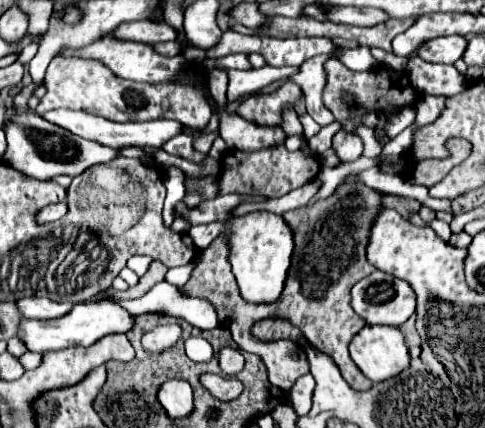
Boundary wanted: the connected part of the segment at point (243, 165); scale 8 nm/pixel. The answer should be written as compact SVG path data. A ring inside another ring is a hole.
M285 147L261 149L253 153L245 151L229 151L223 157L223 171L219 177L221 195L239 193L239 195L263 195L263 197L281 197L291 189L297 189L309 183L319 171L319 163L315 159L307 159L301 151L289 153Z

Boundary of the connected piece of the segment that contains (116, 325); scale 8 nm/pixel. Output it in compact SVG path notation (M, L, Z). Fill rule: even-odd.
M105 297L105 299L99 299L99 301L79 303L65 317L59 317L59 319L53 319L53 321L25 319L25 321L21 321L21 333L17 333L17 335L21 337L21 341L25 341L29 351L47 353L47 351L53 351L53 349L65 349L65 347L77 347L77 345L89 347L105 335L131 331L133 323L135 321L133 321L131 313L127 313L113 297Z

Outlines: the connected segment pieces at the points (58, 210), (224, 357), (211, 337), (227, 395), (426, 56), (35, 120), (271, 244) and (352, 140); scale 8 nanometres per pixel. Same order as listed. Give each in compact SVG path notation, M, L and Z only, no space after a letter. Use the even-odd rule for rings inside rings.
M61 201L61 203L55 203L55 205L47 205L47 207L43 207L43 209L39 211L37 219L39 219L41 223L57 221L57 219L61 219L65 213L67 213L67 203Z
M225 347L219 351L219 367L225 375L235 375L243 369L243 355L239 355L235 349Z
M217 327L213 331L201 331L201 335L203 335L203 339L207 339L213 345L213 349L221 349L225 345L231 345L231 339L229 341L221 341L221 335L229 335L229 331L225 327Z
M205 373L205 375L201 375L201 383L209 389L211 395L219 397L221 401L235 399L241 393L241 381L237 381L235 377L223 377L223 375Z
M447 35L429 39L421 45L421 59L429 63L445 63L453 65L465 51L467 39L461 35Z
M27 85L19 91L19 95L15 97L15 107L19 109L19 115L5 127L5 135L7 135L7 153L3 157L3 161L7 165L11 165L13 169L35 177L35 179L53 179L57 175L69 175L69 177L77 177L81 175L85 169L99 165L99 163L109 163L113 159L119 159L119 151L113 147L107 147L103 143L97 141L89 141L83 137L77 137L37 115L29 115L25 113L27 103L25 99L29 99L35 93L37 85Z
M255 211L243 217L233 217L227 223L197 225L197 227L191 227L187 233L199 249L205 249L217 237L217 229L233 229L231 231L231 267L233 267L233 275L237 279L241 297L249 303L277 303L287 281L293 247L295 247L291 227L283 221L283 217L269 211Z
M339 131L333 137L333 149L337 151L341 161L355 161L363 153L363 139L355 133Z

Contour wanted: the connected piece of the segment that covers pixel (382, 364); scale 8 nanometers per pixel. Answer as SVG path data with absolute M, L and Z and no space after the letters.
M365 325L351 341L349 355L365 377L379 383L409 367L405 337L397 327Z

